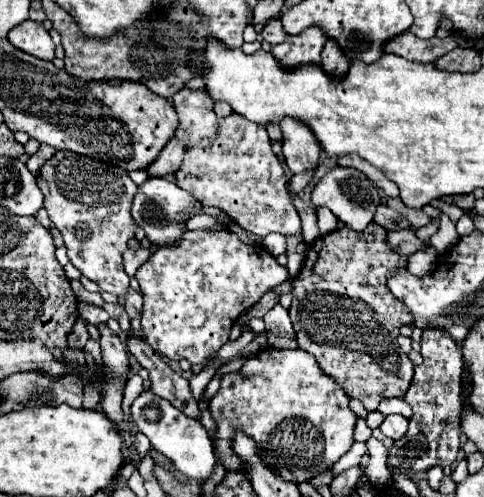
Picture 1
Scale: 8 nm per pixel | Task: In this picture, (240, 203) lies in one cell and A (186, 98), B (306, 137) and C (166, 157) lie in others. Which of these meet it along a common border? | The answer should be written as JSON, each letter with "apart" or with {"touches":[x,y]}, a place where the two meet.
{"A":{"touches":[207,140]},"B":{"touches":[284,166]},"C":{"touches":[180,163]}}

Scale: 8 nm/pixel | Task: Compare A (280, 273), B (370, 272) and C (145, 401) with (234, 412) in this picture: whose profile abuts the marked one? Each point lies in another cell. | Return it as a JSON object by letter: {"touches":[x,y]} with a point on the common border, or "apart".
{"A":"apart","B":{"touches":[324,371]},"C":{"touches":[213,449]}}

